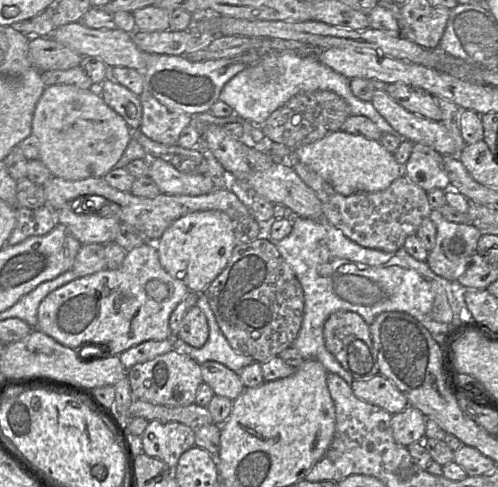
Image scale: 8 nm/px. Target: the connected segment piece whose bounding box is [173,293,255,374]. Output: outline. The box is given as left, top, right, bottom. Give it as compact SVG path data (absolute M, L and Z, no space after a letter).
M203 293L199 294L196 305L204 312L207 318L209 325L209 338L201 348L196 348L176 337L173 339L174 350L188 355L198 364L207 361L222 363L238 374L245 366L255 362L251 356L239 354L233 350L220 329L216 317Z

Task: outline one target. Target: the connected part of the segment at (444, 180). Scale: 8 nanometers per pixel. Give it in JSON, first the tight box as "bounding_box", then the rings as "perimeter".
{"bounding_box":[403,143,450,190],"perimeter":[[[414,143],[412,153],[403,166],[403,175],[423,190],[450,189],[450,180],[444,167],[444,156],[433,148]]]}

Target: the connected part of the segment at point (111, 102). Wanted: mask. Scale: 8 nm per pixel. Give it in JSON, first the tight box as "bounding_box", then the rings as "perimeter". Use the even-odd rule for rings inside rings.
{"bounding_box":[98,79,143,130],"perimeter":[[[105,79],[101,83],[98,92],[104,102],[125,120],[131,130],[139,129],[143,110],[138,96],[110,79]]]}

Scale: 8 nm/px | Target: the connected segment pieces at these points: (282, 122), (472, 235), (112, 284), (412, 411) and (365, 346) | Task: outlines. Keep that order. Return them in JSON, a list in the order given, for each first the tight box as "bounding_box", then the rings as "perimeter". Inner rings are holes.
[{"bounding_box":[261,91,351,151],"perimeter":[[[331,91],[299,93],[276,109],[262,124],[261,130],[266,138],[284,144],[292,151],[316,142],[323,137],[341,130],[351,110],[347,102]]]},{"bounding_box":[426,210,482,282],"perimeter":[[[439,210],[430,212],[429,218],[436,226],[436,243],[434,248],[428,253],[426,263],[437,275],[456,282],[463,273],[469,258],[476,252],[477,244],[482,233],[472,224],[454,223],[445,219]]]},{"bounding_box":[37,242,189,362],"perimeter":[[[147,242],[127,252],[120,268],[104,269],[91,275],[79,277],[59,287],[48,294],[38,307],[37,329],[54,338],[64,346],[74,349],[85,349],[78,353],[84,362],[92,362],[111,356],[119,356],[129,348],[145,341],[162,341],[171,337],[169,319],[184,296],[189,292],[188,287],[180,280],[172,277],[161,265],[159,254],[154,242]],[[150,280],[160,280],[171,288],[171,296],[163,301],[156,301],[146,293],[146,284]]]},{"bounding_box":[391,405,426,447],"perimeter":[[[408,405],[403,411],[392,415],[391,428],[395,441],[408,447],[422,441],[426,432],[426,416],[414,406]]]},{"bounding_box":[323,311,379,380],"perimeter":[[[336,311],[326,320],[323,336],[327,350],[354,380],[369,380],[379,374],[377,352],[373,346],[369,325],[356,312]]]}]

